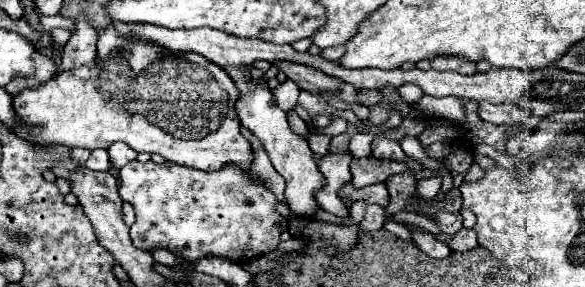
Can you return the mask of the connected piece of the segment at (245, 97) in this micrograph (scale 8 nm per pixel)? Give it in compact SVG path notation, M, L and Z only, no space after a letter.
M224 66L224 70L228 72L228 76L234 80L236 88L240 90L240 100L236 102L236 112L240 116L242 126L246 126L262 142L276 172L286 180L286 198L288 198L290 210L298 216L314 214L318 204L316 204L312 192L316 188L324 186L324 176L320 174L318 166L312 160L312 150L308 148L306 138L292 132L292 128L286 120L286 112L272 104L272 94L264 84L254 84L240 66Z

